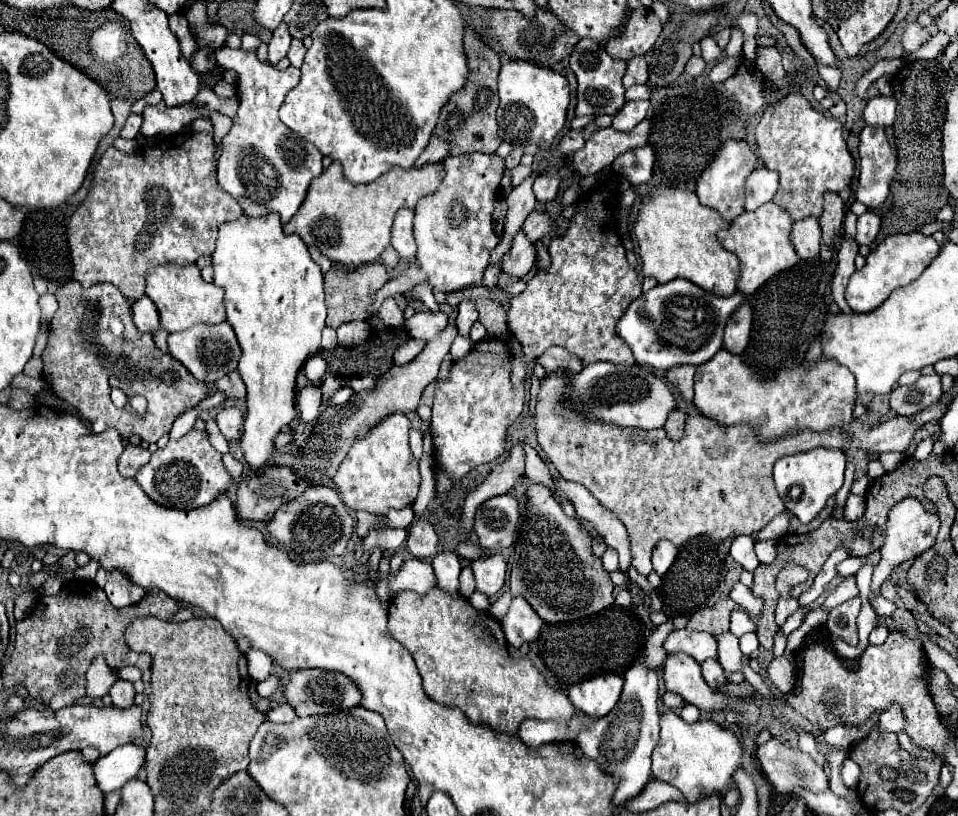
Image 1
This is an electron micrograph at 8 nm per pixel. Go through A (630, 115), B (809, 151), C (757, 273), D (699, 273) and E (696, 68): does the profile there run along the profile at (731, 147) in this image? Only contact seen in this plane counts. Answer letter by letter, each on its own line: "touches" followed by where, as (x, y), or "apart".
A: apart
B: touches (758, 157)
C: touches (736, 217)
D: touches (709, 207)
E: apart

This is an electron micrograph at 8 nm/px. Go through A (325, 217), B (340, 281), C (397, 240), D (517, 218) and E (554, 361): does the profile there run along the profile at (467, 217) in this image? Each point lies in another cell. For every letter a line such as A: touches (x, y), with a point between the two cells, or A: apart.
A: touches (436, 189)
B: touches (378, 290)
C: touches (414, 237)
D: touches (490, 252)
E: apart

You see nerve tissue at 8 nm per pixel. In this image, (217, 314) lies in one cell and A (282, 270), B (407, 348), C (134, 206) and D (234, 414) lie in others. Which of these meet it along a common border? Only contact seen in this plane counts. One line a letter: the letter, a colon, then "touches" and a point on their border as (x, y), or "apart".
A: touches (224, 298)
B: apart
C: touches (163, 265)
D: apart

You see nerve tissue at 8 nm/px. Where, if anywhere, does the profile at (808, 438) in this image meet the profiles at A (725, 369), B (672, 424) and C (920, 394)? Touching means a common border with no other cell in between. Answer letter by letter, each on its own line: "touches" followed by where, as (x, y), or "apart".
A: touches (779, 438)
B: touches (682, 433)
C: touches (902, 416)

